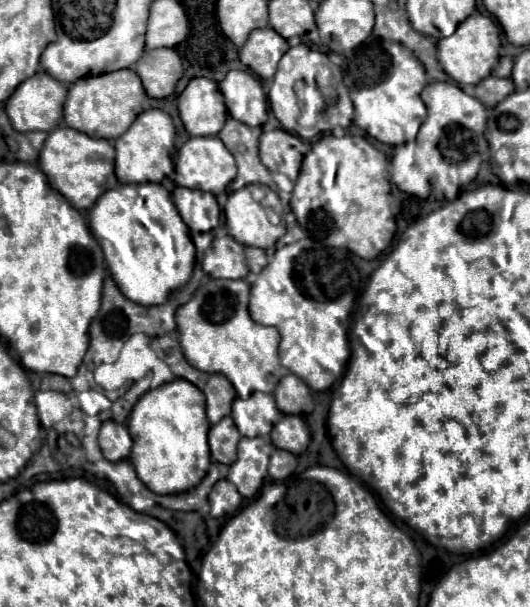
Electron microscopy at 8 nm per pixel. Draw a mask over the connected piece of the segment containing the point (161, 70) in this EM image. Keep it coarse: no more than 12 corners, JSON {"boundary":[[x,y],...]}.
{"boundary":[[173,49],[145,51],[137,61],[149,97],[169,97],[183,73]]}

